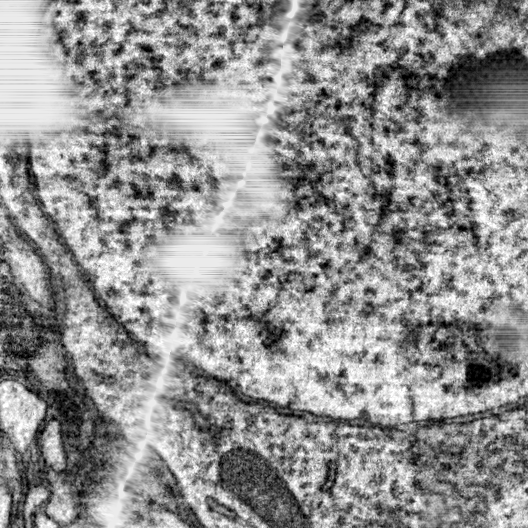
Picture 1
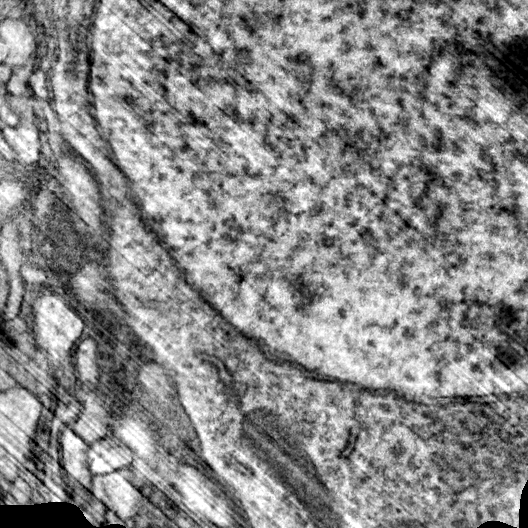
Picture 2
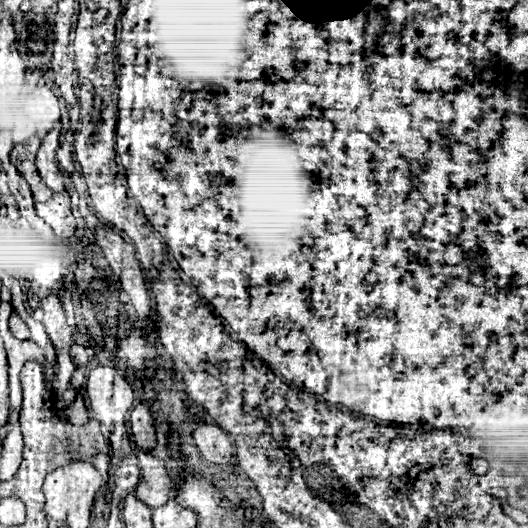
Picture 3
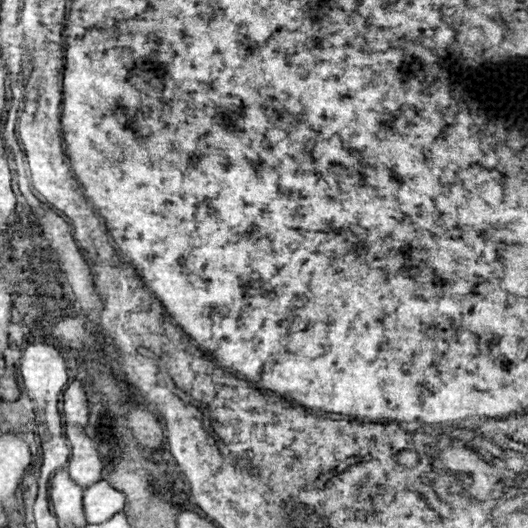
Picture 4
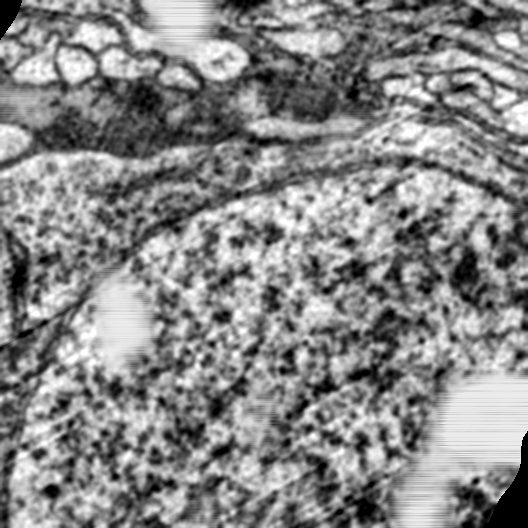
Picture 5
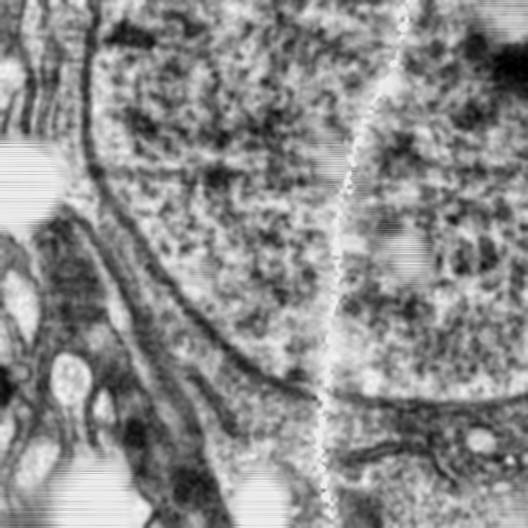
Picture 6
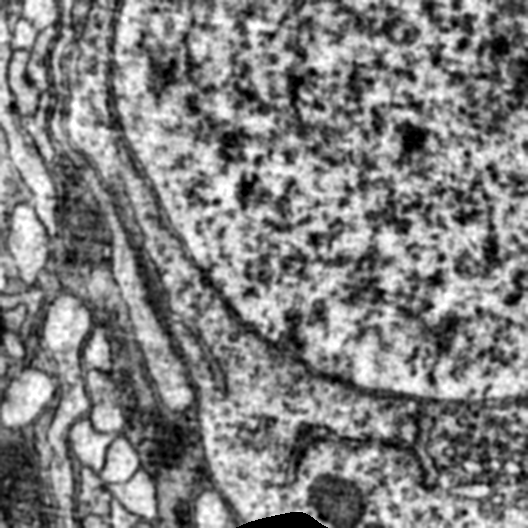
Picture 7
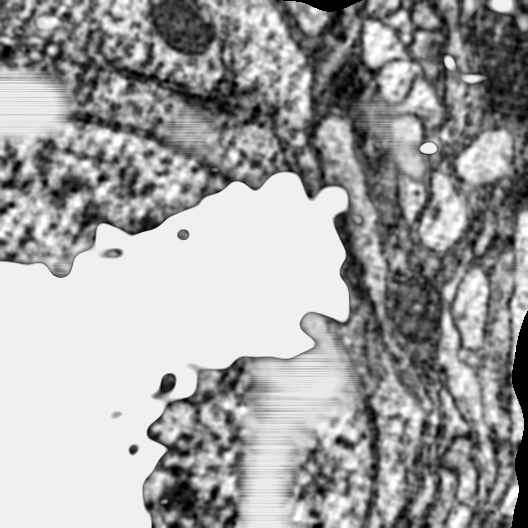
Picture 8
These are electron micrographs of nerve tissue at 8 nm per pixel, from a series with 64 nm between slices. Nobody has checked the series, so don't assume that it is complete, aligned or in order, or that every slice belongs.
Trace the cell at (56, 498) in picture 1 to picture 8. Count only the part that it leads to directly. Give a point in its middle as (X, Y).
(407, 136)

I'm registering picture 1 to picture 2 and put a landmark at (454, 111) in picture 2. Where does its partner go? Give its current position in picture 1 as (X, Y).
(404, 135)

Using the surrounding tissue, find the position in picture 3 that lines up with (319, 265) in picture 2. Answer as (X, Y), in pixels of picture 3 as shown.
(362, 311)

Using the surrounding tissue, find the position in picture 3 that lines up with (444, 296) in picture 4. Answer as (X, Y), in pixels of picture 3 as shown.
(507, 300)

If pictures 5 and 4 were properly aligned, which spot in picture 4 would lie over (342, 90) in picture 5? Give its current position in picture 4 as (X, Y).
(27, 244)

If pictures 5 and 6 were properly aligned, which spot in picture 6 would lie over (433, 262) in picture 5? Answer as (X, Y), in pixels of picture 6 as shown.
(174, 104)

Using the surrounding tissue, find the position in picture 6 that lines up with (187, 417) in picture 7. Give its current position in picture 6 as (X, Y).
(198, 459)

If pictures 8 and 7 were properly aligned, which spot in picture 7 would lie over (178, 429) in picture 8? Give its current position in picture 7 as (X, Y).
(311, 95)

